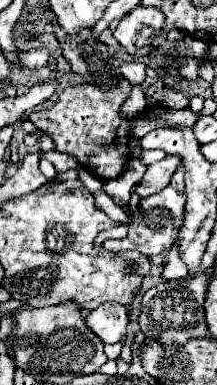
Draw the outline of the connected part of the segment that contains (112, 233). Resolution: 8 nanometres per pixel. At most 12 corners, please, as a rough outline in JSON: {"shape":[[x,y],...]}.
{"shape":[[130,220],[98,234],[94,244],[101,246],[106,239],[123,238],[127,235]]}

